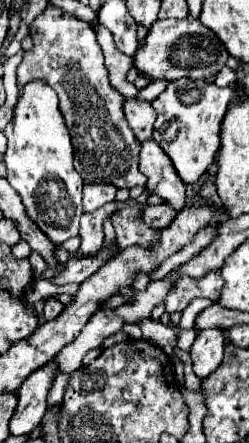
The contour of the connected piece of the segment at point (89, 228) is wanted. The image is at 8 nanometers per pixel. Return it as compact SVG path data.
M110 202L106 206L98 208L92 214L82 214L82 218L80 218L80 238L82 238L82 244L80 244L80 250L78 250L82 256L96 254L102 248L102 244L104 244L102 222L114 210L116 210L116 206L114 206L114 202Z

